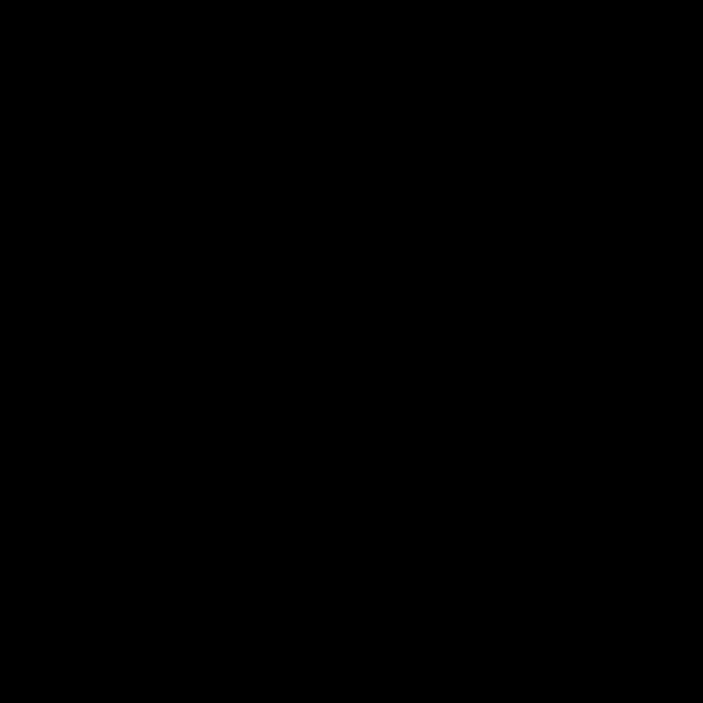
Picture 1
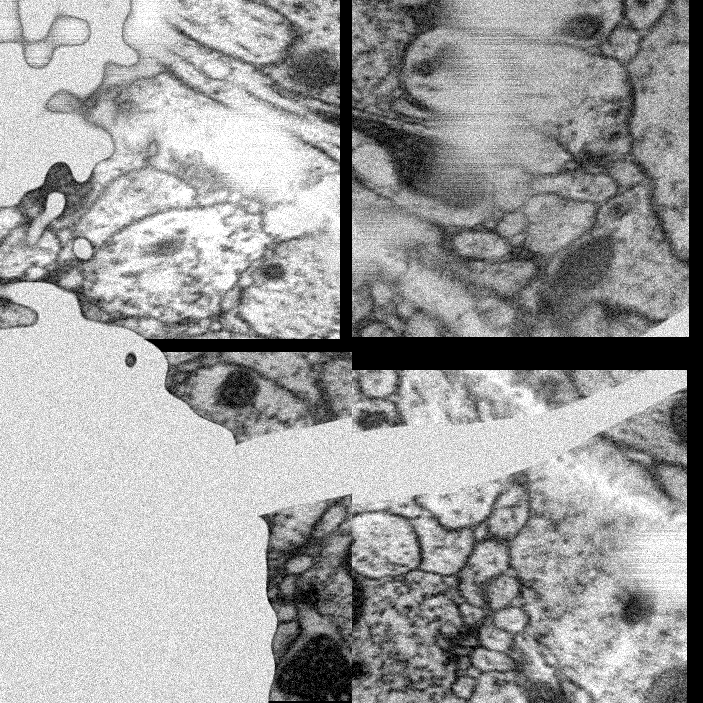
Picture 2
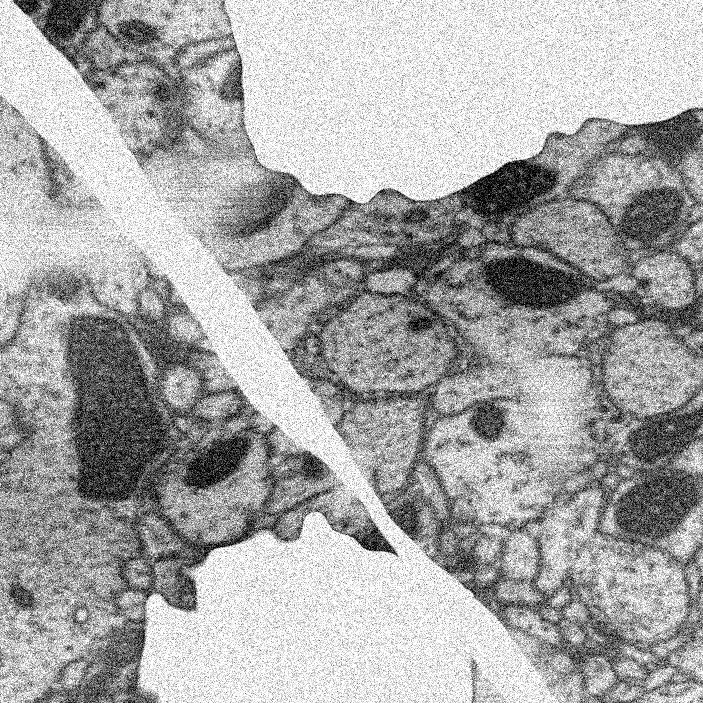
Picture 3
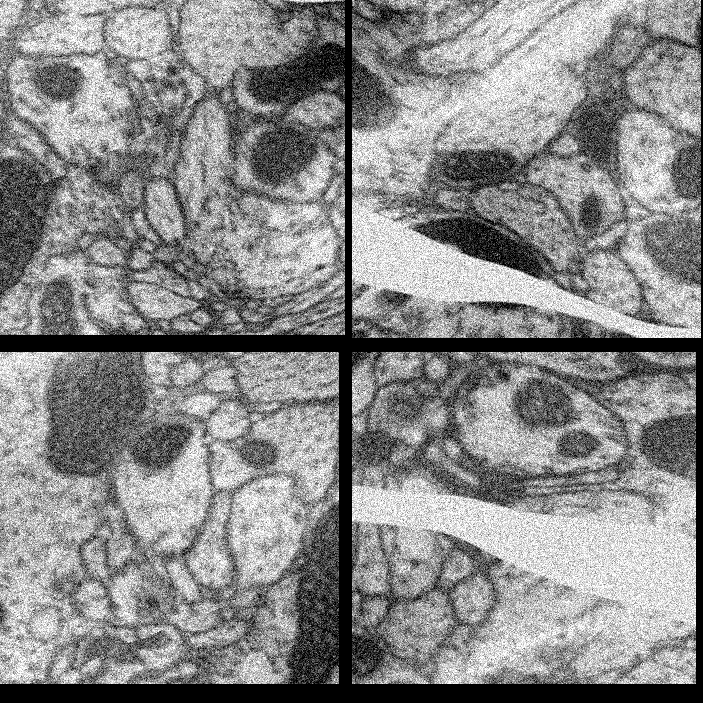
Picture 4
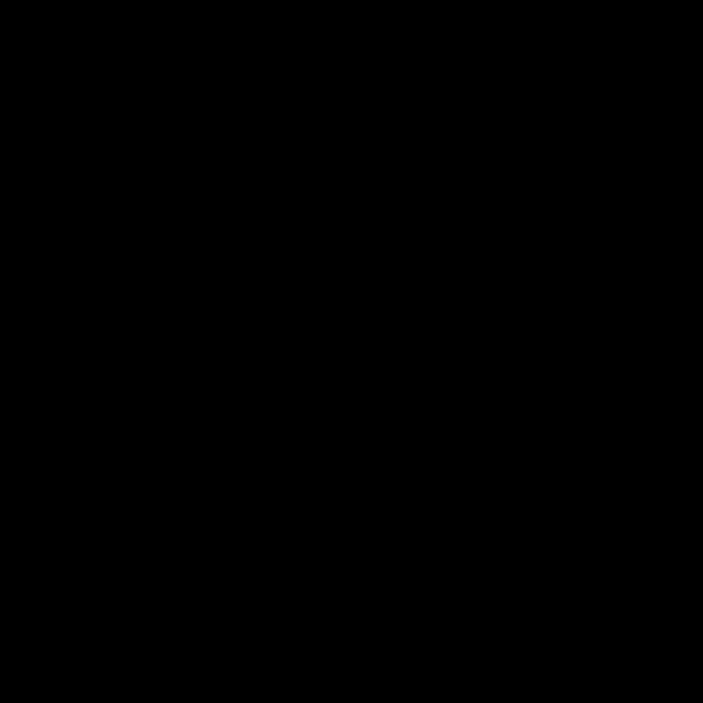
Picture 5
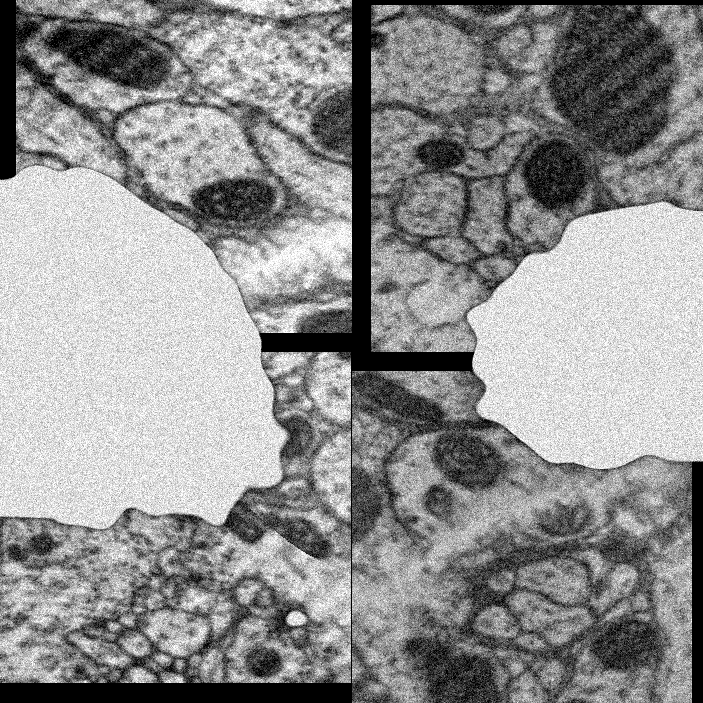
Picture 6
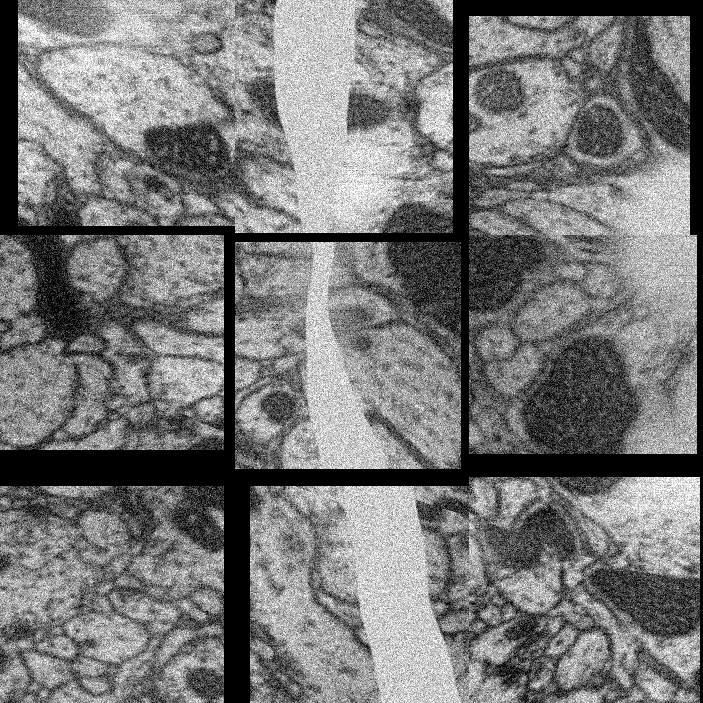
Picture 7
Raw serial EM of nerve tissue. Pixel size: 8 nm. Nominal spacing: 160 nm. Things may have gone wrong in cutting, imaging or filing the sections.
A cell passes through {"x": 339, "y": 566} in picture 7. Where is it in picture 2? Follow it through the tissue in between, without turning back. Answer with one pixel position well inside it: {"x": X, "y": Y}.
{"x": 378, "y": 545}

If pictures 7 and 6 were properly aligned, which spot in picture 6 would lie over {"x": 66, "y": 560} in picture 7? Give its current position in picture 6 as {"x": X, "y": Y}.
{"x": 114, "y": 548}

